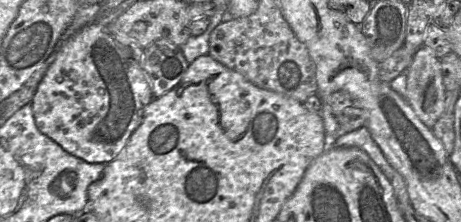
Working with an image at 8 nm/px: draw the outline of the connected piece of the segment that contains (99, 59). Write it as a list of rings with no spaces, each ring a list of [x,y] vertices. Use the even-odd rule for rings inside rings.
[[[90,23],[60,42],[55,50],[55,58],[49,65],[30,103],[33,108],[36,126],[41,133],[48,136],[54,142],[59,144],[65,151],[77,158],[89,163],[108,164],[118,156],[133,132],[140,126],[144,118],[145,109],[152,100],[153,94],[149,84],[149,77],[147,72],[144,70],[143,49],[137,44],[136,40],[125,33],[114,31],[111,25]]]

